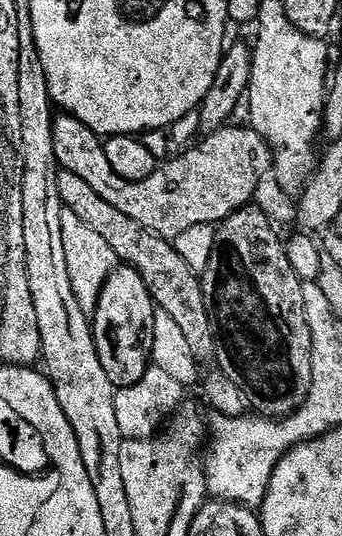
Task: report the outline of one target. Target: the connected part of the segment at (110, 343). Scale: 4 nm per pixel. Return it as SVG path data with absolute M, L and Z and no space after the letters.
M118 267L106 281L101 296L97 298L97 307L91 317L93 338L99 359L103 363L103 371L107 371L107 379L115 387L124 387L139 383L143 375L151 368L153 332L155 331L156 308L147 284L138 270L130 267Z

